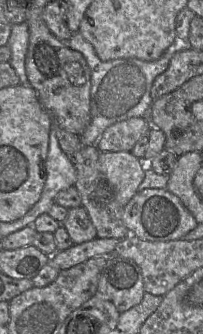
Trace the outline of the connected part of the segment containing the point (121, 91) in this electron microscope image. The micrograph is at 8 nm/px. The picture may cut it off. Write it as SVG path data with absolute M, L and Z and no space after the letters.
M78 32L72 35L66 45L84 56L91 71L90 122L80 135L80 141L85 146L95 146L104 130L117 122L147 116L153 102L150 94L152 84L168 68L170 59L176 53L172 52L170 46L155 61L133 58L102 61L93 46Z

